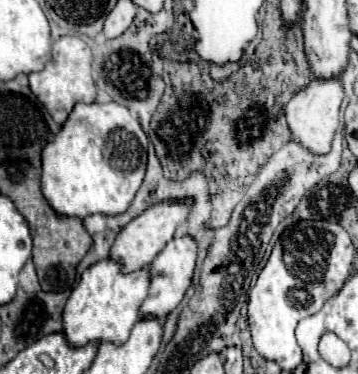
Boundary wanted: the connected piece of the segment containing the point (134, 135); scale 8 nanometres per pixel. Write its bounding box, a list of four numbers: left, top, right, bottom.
[41,103,149,219]

